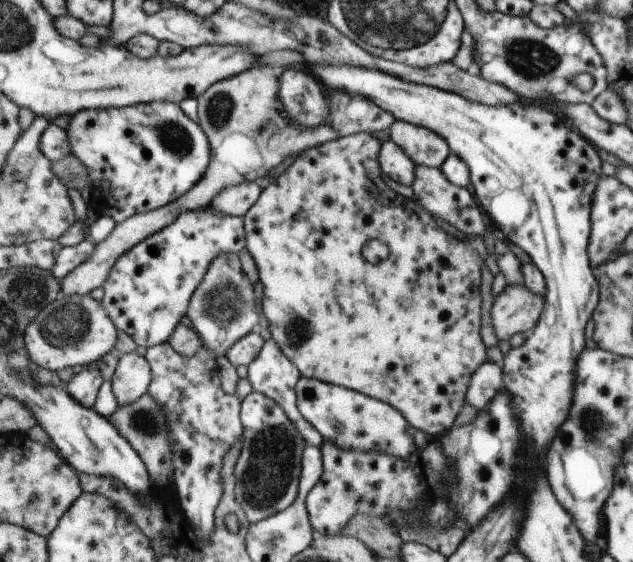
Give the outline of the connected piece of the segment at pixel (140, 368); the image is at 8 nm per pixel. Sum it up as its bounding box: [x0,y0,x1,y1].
[112,352,154,405]

